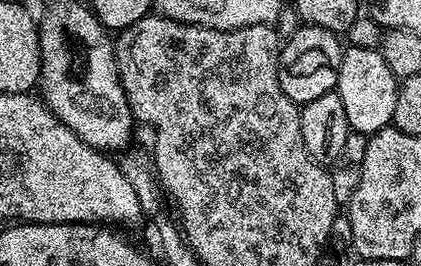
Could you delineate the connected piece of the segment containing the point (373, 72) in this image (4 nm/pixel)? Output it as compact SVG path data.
M352 47L343 51L336 91L340 102L344 102L344 114L348 114L353 131L373 134L381 128L391 127L396 110L398 81L392 70L388 70L388 62L384 62L381 51Z

